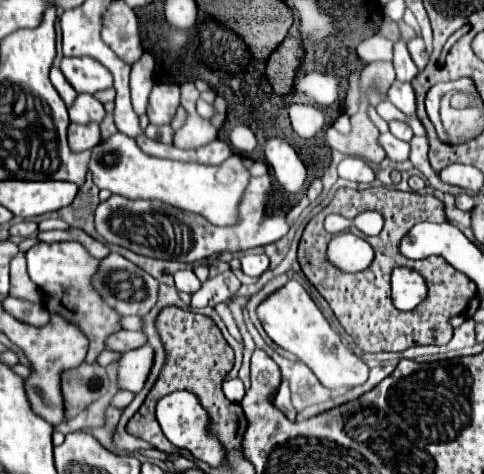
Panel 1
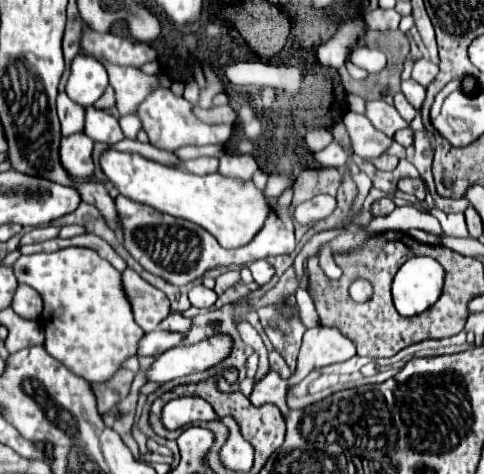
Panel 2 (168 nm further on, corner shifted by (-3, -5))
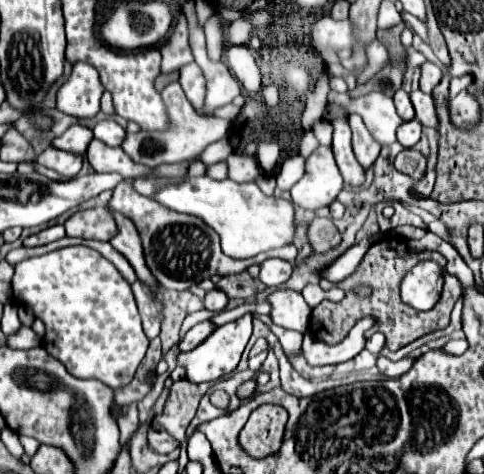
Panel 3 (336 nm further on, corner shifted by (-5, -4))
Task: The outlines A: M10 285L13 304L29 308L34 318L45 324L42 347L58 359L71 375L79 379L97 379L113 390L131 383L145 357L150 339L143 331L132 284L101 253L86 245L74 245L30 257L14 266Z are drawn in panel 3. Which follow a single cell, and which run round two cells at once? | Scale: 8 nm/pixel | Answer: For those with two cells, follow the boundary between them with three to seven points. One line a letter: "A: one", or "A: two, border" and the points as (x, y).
A: one

